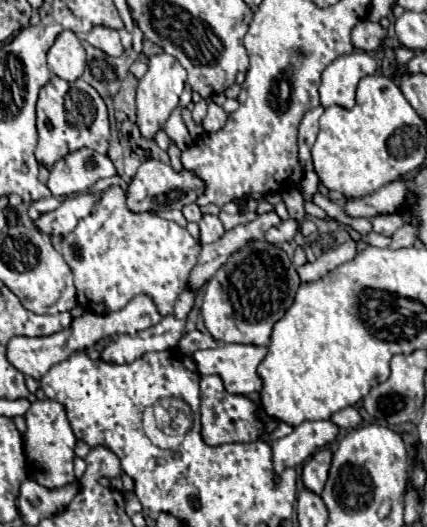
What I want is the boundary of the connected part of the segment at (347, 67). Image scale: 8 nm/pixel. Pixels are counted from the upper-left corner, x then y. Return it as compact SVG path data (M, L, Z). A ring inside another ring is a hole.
M355 50L347 56L333 60L321 78L319 96L321 106L341 106L351 110L355 106L355 88L363 76L375 74L377 62L363 50Z

